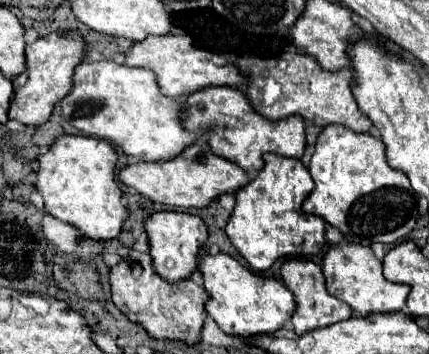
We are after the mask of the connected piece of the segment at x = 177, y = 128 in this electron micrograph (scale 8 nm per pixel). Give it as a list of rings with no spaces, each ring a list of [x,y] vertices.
[[[101,60],[101,62],[83,62],[75,70],[75,82],[71,94],[67,94],[61,100],[61,112],[67,122],[71,122],[77,130],[85,132],[87,136],[103,138],[109,140],[111,144],[123,148],[127,156],[139,158],[143,162],[167,162],[175,156],[179,156],[187,146],[191,146],[195,140],[199,140],[203,134],[199,132],[189,132],[183,126],[183,104],[165,96],[159,86],[157,78],[151,70],[147,68],[131,68],[123,66],[111,60]]]

